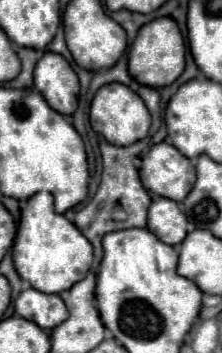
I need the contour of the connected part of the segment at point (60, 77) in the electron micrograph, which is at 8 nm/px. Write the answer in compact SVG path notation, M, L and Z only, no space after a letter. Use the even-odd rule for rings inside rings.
M46 51L36 63L34 87L44 95L46 103L62 115L72 115L78 107L78 75L70 63L52 51Z

